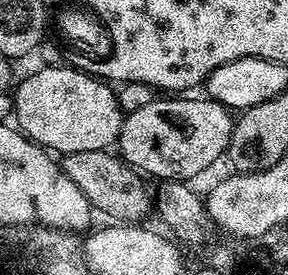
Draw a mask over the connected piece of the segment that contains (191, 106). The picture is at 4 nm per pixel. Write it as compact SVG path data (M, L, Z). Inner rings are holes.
M153 98L150 106L142 106L142 110L125 115L120 127L118 152L125 164L145 177L188 182L192 180L191 176L206 171L219 156L227 153L234 116L216 100L168 99L172 100Z

